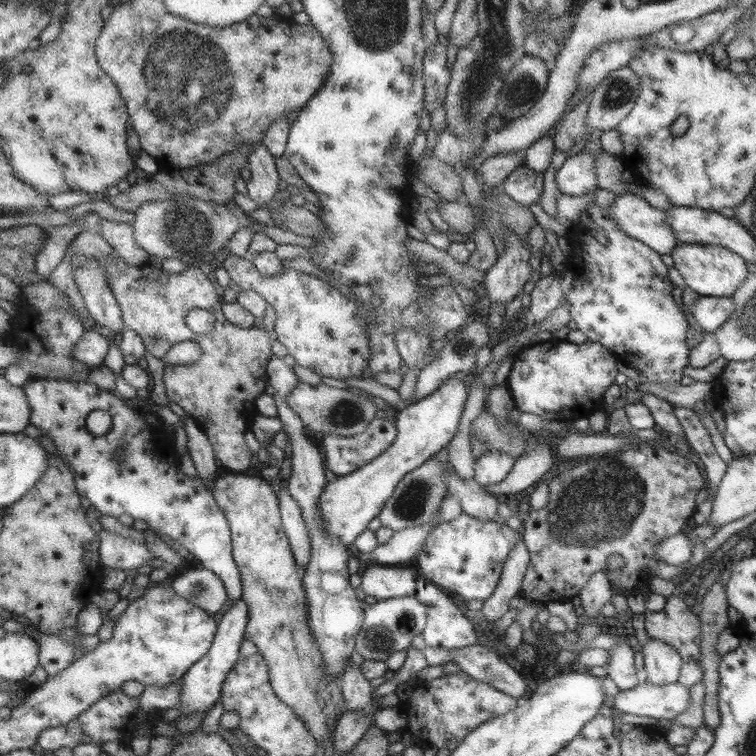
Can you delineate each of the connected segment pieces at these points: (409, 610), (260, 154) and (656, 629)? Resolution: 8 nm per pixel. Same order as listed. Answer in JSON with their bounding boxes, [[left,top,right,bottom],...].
[[355,596,427,661],[247,143,280,204],[645,595,702,662]]

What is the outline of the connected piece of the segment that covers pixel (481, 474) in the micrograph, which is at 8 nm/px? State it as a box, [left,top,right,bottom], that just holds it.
[475,451,519,488]

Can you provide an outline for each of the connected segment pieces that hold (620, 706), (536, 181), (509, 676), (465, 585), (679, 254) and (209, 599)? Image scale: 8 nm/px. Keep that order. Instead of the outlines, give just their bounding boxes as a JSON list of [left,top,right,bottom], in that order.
[[611,679,691,720],[502,164,544,207],[422,644,526,699],[417,512,522,601],[671,242,749,298],[169,568,228,616]]

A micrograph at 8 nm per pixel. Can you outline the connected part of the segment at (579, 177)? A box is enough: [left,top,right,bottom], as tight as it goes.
[556,151,598,197]

